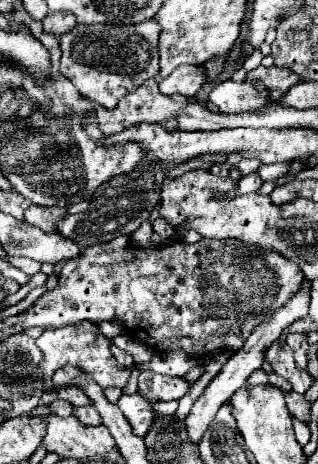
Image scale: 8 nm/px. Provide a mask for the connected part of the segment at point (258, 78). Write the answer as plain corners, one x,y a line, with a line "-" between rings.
259,65
257,69
247,73
247,81
249,83
263,83
269,89
269,95
283,93
283,89
287,89
287,85
293,85
299,79
301,77
297,77
289,69
281,69
281,67
275,67
275,65
273,67

